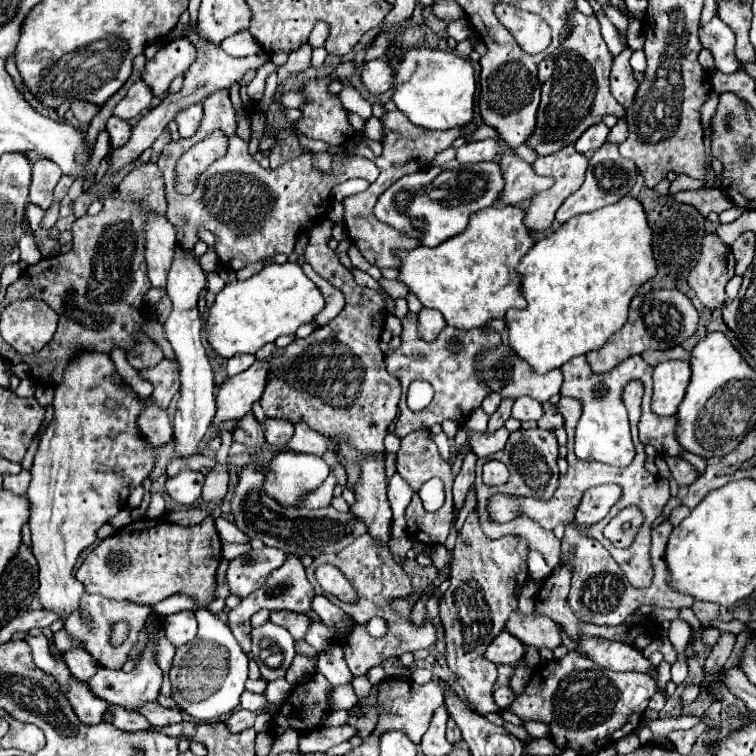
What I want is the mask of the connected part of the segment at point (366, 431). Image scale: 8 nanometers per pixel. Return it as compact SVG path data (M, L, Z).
M316 224L316 226L312 226L312 230L310 230L310 236L308 236L308 244L306 244L306 248L304 248L304 260L322 276L322 278L326 278L332 286L336 286L336 288L340 288L342 290L342 294L344 294L344 298L346 298L346 306L344 306L344 310L334 318L334 320L330 320L326 326L320 326L320 328L316 328L310 336L306 336L306 338L296 338L290 346L286 346L286 348L272 348L272 352L268 352L268 348L264 346L264 348L260 348L254 356L256 356L256 360L264 360L264 362L268 362L268 378L266 378L266 390L264 390L264 394L262 394L262 398L260 398L260 404L262 404L262 410L264 410L264 414L268 416L268 418L286 418L286 420L290 420L290 422L298 422L298 420L304 420L310 428L314 428L314 430L318 430L320 434L324 434L326 436L326 440L328 440L328 450L330 452L334 452L336 454L336 458L338 458L338 462L342 462L340 460L340 456L338 456L338 448L336 448L336 438L342 438L342 440L346 440L348 444L352 444L352 446L356 446L358 450L362 450L362 452L368 452L368 454L382 454L384 452L384 436L386 436L386 432L388 432L388 426L392 424L392 420L396 418L396 414L398 414L398 400L400 400L400 382L394 378L394 376L390 376L388 372L386 372L386 366L384 366L384 354L382 354L382 350L378 348L378 342L380 342L380 334L382 334L382 328L384 328L384 318L386 318L386 302L384 302L384 298L382 298L382 294L378 294L376 290L370 290L370 288L360 288L356 282L354 282L354 278L352 278L352 274L350 274L350 270L346 270L342 264L340 264L340 260L336 258L336 254L334 254L334 250L330 250L328 248L328 238L332 236L332 224Z

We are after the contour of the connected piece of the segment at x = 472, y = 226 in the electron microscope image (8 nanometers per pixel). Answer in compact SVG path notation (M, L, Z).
M514 206L484 208L472 214L464 232L448 238L448 242L440 246L394 250L400 258L398 280L406 284L426 308L440 310L448 326L460 330L480 328L488 320L504 318L508 308L526 306L516 266L532 246L532 236L524 226L524 210Z

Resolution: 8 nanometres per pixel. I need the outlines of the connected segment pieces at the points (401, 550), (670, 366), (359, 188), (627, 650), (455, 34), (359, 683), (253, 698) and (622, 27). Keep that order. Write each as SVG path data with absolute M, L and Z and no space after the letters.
M390 536L388 544L390 544L390 552L394 554L394 560L396 560L398 564L402 564L402 562L406 560L406 552L412 548L412 540L406 540L406 538L396 540L396 538Z
M682 360L660 362L654 368L652 380L654 380L652 412L660 416L676 414L676 408L682 402L686 386L690 382L690 364Z
M349 179L335 186L332 190L331 196L334 200L342 202L344 198L350 195L363 192L368 188L369 185L370 183L364 179Z
M580 638L576 644L588 654L592 662L596 662L602 668L616 670L616 672L652 672L656 666L650 664L636 648L622 644L622 642L610 642L600 638Z
M460 20L460 22L452 22L452 24L448 24L448 36L452 36L456 42L466 40L470 34L472 34L472 32L470 32L470 24L468 24L468 20Z
M366 675L354 677L352 684L353 684L355 693L359 698L366 697L372 688L372 685L369 682Z
M244 692L242 694L242 702L240 702L240 708L246 708L246 710L252 710L252 712L256 712L256 710L260 710L262 706L264 706L264 696L260 696L260 694L252 694L252 692Z
M604 6L604 14L610 18L610 22L616 26L618 34L622 38L626 38L626 30L628 30L628 18L616 8L616 6Z

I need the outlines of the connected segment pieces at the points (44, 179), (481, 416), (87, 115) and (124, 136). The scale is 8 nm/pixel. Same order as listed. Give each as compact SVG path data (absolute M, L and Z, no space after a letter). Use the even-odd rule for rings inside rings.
M36 160L32 172L32 186L30 186L30 202L46 210L52 204L52 190L58 184L62 172L54 162Z
M476 408L476 410L468 416L464 428L470 428L470 430L486 430L486 424L484 424L484 422L488 422L486 412L484 412L482 408Z
M74 100L72 106L70 106L70 110L76 116L76 120L82 122L82 124L90 124L90 120L100 112L98 106L88 104L88 102L82 102L82 100Z
M112 116L106 124L106 132L108 132L108 138L110 138L110 146L120 148L130 138L130 124L126 120L120 120L120 118Z

